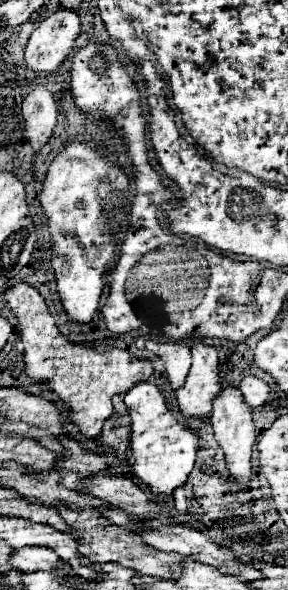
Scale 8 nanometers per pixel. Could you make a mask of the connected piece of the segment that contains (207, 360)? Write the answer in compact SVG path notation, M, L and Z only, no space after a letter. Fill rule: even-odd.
M196 344L192 348L192 368L186 376L186 384L176 392L180 412L186 418L210 418L212 400L220 394L220 390L216 348Z

